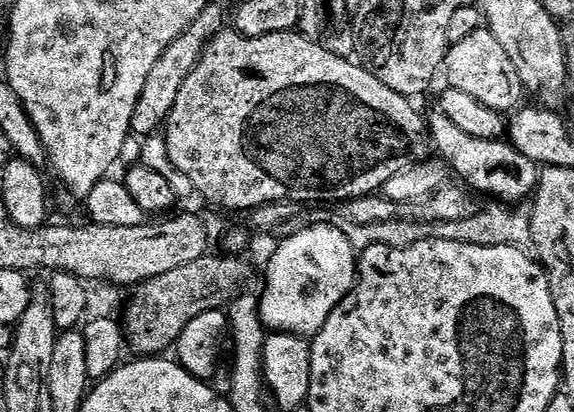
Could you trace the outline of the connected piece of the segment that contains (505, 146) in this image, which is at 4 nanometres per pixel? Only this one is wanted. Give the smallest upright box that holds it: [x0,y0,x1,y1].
[427,111,539,203]

